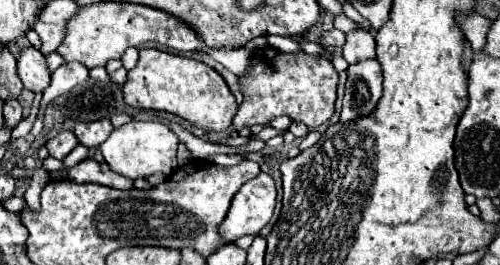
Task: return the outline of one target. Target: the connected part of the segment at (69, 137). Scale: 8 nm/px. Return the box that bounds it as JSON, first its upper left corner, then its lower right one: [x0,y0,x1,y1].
[46,131,78,159]

